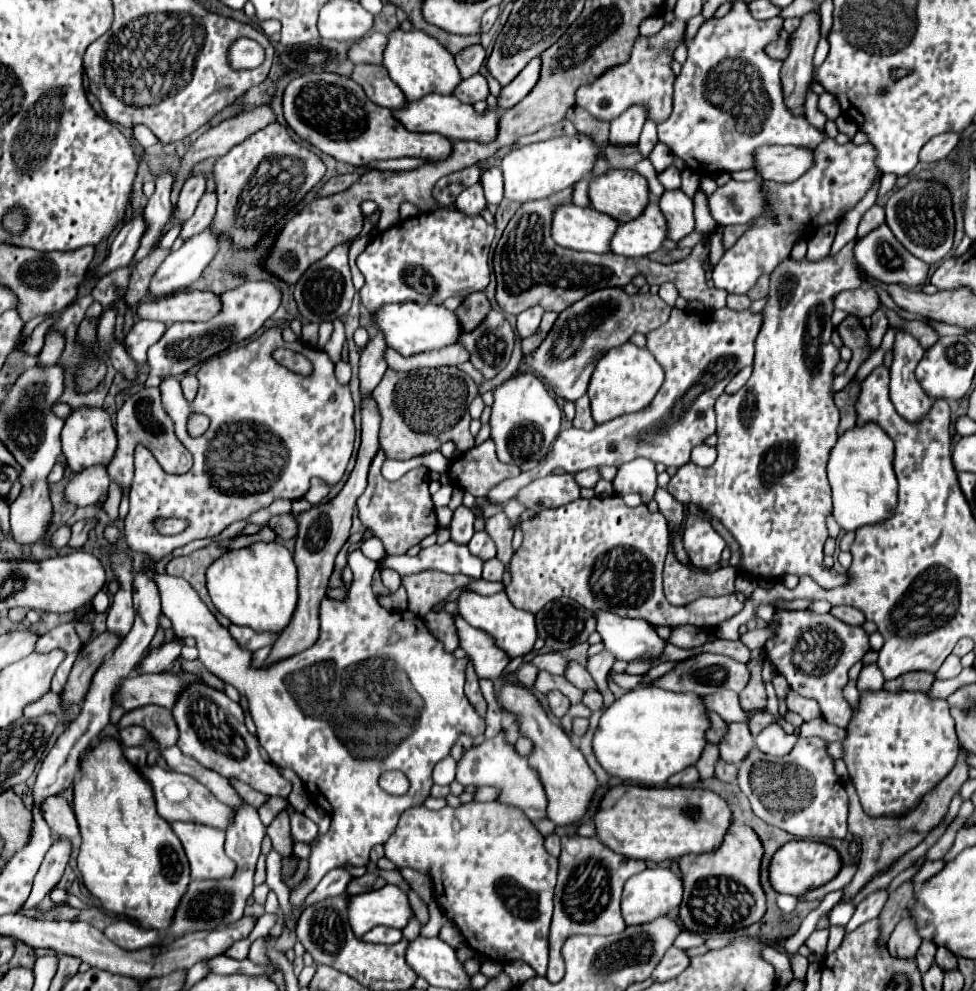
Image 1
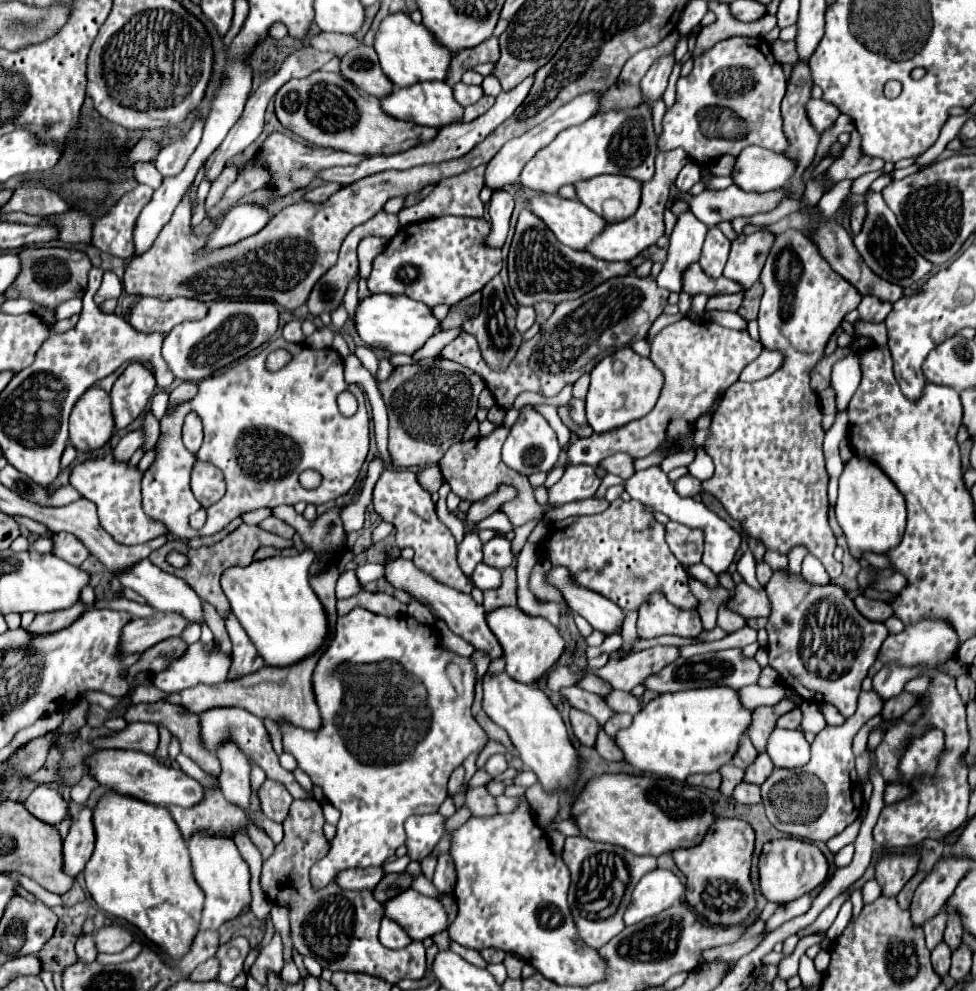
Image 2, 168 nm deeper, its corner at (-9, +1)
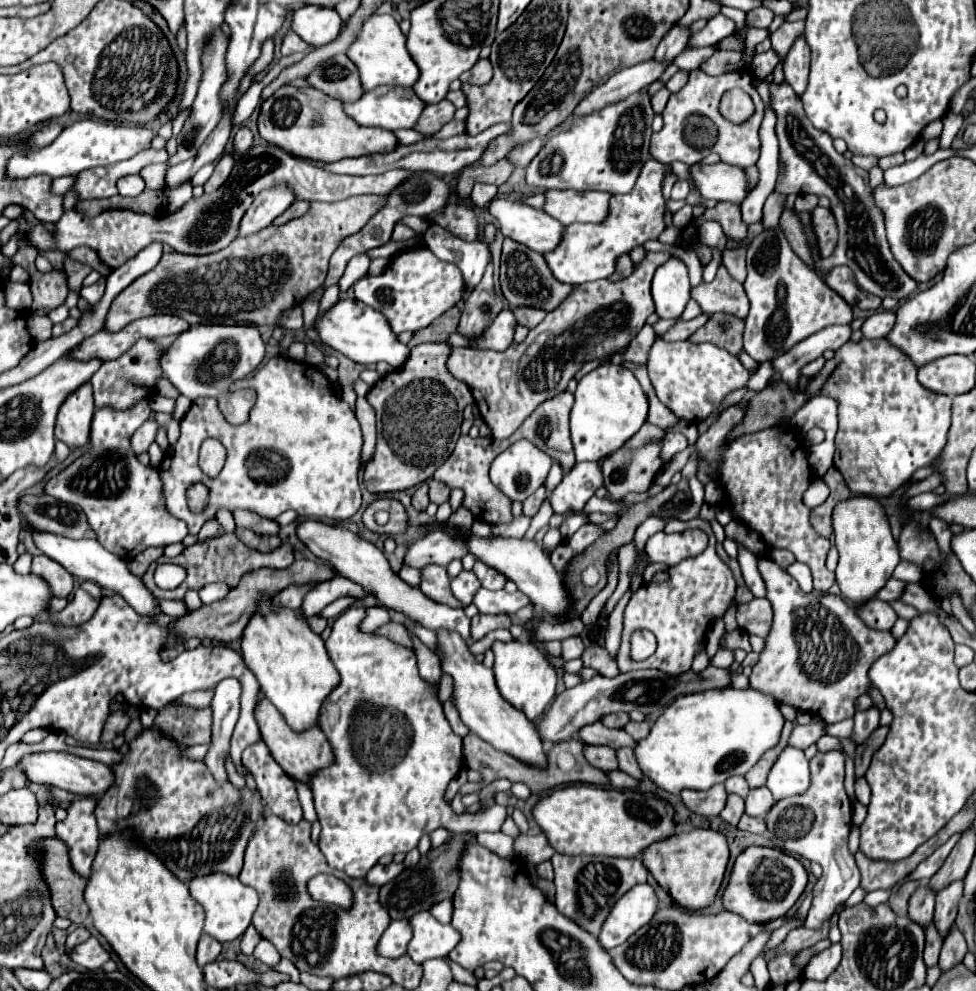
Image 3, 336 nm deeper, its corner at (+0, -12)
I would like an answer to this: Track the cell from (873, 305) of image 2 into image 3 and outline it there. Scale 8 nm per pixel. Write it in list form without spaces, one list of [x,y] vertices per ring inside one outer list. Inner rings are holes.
[[[877,311],[863,321],[861,333],[865,339],[881,339],[891,331],[893,323],[895,323],[893,311]]]

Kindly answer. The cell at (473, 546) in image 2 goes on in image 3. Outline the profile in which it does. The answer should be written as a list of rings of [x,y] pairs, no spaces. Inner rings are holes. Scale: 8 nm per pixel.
[[[461,571],[457,577],[451,579],[451,591],[463,605],[469,605],[473,601],[473,595],[479,587],[481,583],[473,571]]]

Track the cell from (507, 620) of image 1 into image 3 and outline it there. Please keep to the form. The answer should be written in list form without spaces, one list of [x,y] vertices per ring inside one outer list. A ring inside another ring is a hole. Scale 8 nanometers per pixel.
[[[495,641],[491,649],[495,653],[493,673],[503,699],[507,699],[513,707],[521,709],[531,721],[543,715],[543,711],[555,697],[555,685],[557,685],[557,671],[549,661],[549,657],[529,641],[509,641],[509,643]]]

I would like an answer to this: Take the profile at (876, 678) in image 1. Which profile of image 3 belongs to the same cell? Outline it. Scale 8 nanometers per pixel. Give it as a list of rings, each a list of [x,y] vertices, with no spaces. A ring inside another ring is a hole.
[[[817,751],[811,759],[811,787],[799,797],[777,801],[765,815],[767,835],[777,849],[799,853],[801,857],[817,861],[823,867],[823,873],[813,889],[813,905],[805,921],[805,927],[811,929],[819,927],[823,919],[829,919],[859,887],[859,869],[847,849],[847,837],[851,831],[851,801],[843,789],[843,779],[845,755],[841,751]]]

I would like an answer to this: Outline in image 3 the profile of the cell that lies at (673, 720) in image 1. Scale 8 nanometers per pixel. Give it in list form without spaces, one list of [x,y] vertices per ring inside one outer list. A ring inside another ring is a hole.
[[[711,689],[703,693],[691,693],[675,699],[651,725],[651,731],[645,739],[635,745],[635,759],[647,779],[657,787],[679,795],[683,789],[707,789],[717,783],[723,783],[727,777],[745,775],[763,755],[779,741],[783,729],[783,715],[777,701],[771,695],[759,693],[755,689]]]

